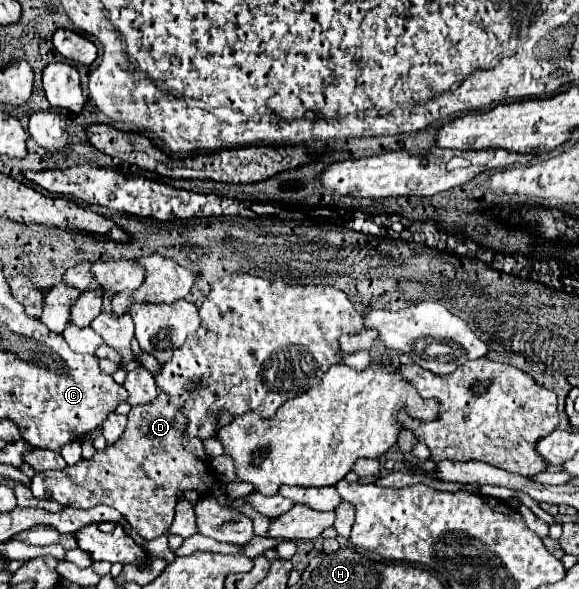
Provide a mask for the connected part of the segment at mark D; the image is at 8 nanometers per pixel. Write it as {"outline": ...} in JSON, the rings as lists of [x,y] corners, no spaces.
{"outline":[[[160,394],[152,404],[146,406],[134,406],[128,414],[128,426],[122,438],[106,446],[104,452],[96,452],[90,460],[80,460],[74,466],[66,466],[64,470],[48,470],[42,474],[36,474],[32,478],[30,490],[36,498],[50,498],[56,502],[62,502],[64,506],[72,508],[94,508],[98,504],[106,504],[116,508],[122,516],[128,518],[132,528],[144,538],[154,540],[168,532],[172,524],[172,512],[176,496],[184,490],[198,490],[200,494],[208,494],[212,488],[212,472],[210,472],[210,458],[206,456],[202,448],[202,440],[186,440],[182,438],[182,432],[186,428],[186,418],[180,414],[180,406],[168,400],[166,394]]]}

